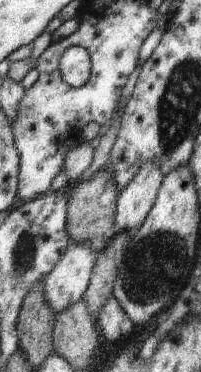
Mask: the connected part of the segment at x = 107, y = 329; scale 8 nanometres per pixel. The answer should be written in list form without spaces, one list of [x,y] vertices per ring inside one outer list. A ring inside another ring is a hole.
[[[114,295],[108,297],[108,302],[102,305],[95,319],[98,331],[110,342],[130,336],[134,330],[134,324],[130,322]]]

